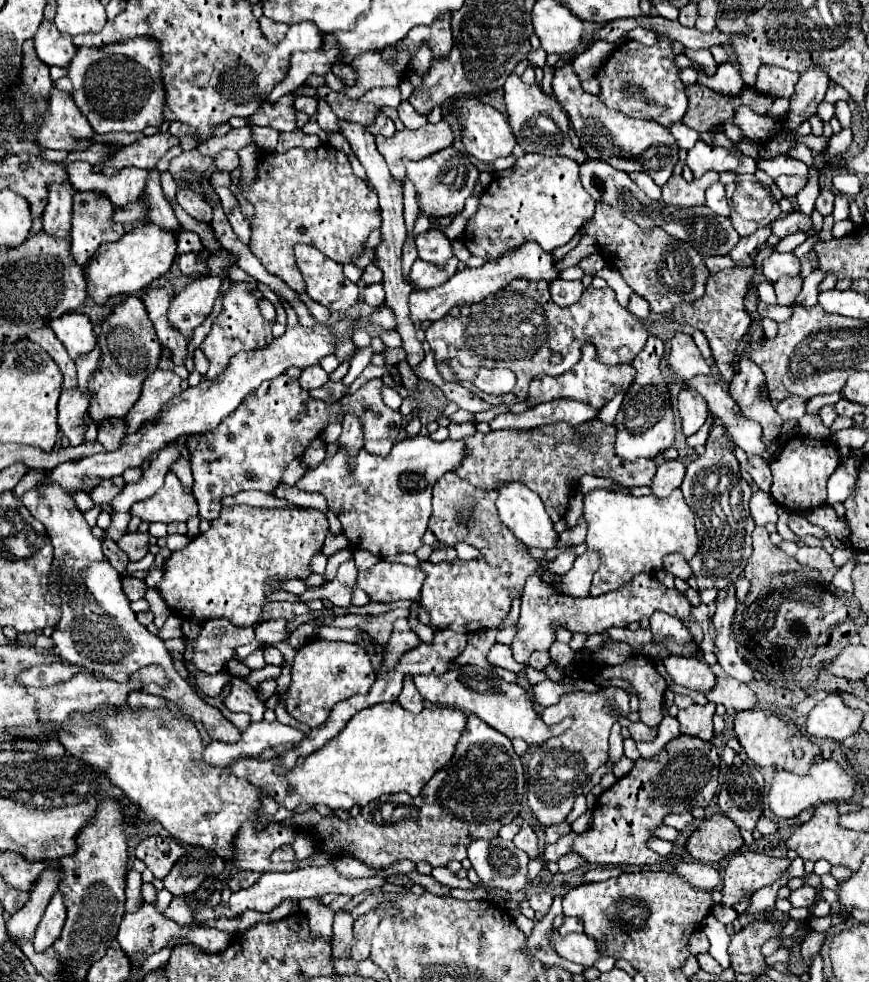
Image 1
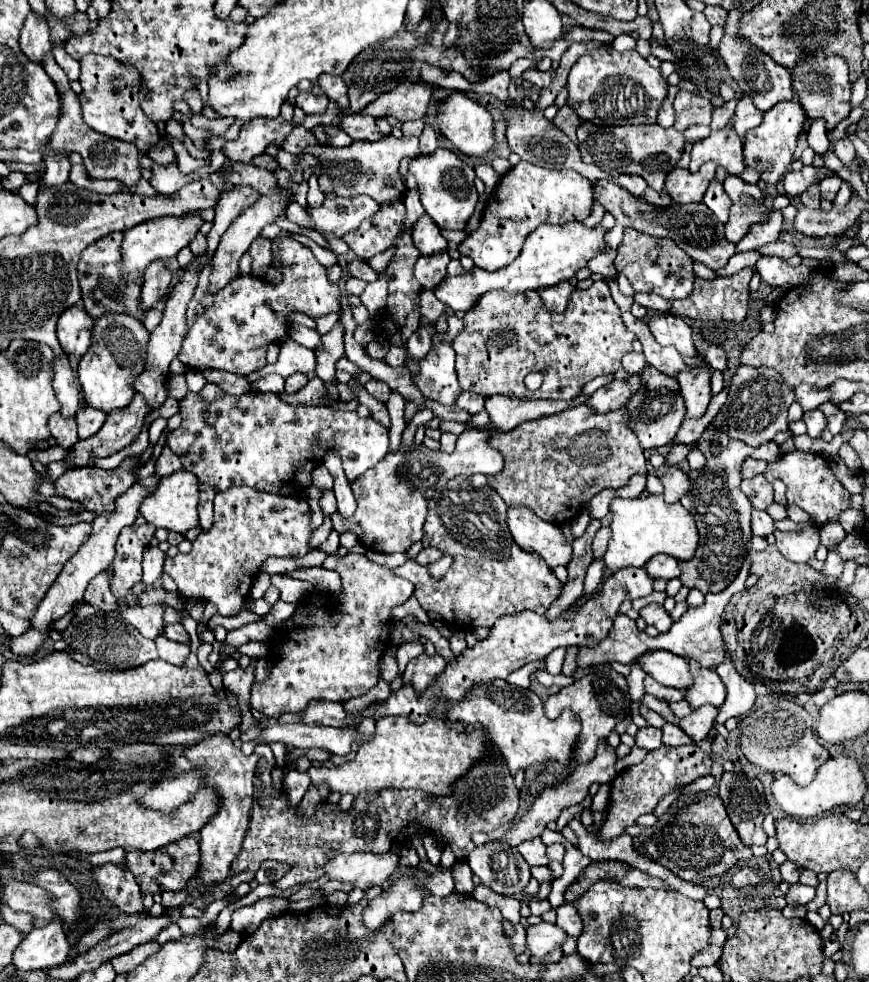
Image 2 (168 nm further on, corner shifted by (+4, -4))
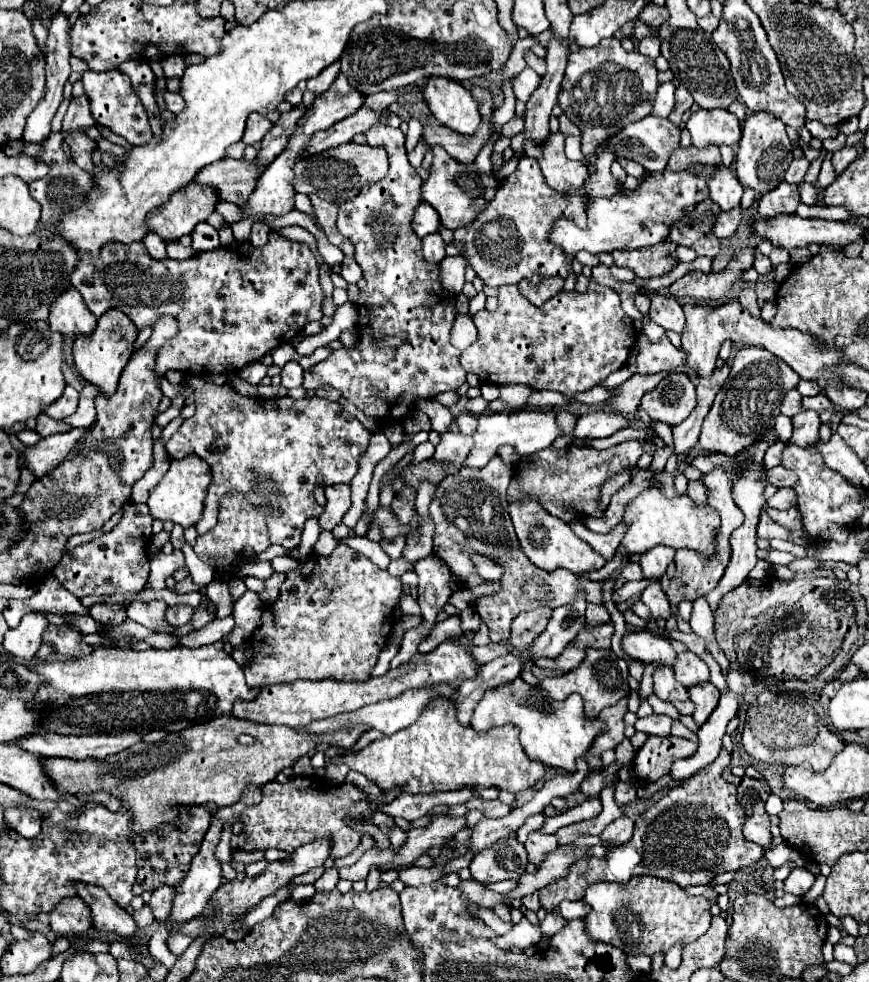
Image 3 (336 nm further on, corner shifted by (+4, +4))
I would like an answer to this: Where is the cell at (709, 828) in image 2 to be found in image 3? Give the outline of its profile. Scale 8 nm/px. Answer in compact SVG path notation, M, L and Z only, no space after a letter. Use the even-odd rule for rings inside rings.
M722 749L722 753L708 765L704 767L704 771L696 773L692 779L684 781L678 787L672 787L656 805L652 805L646 813L642 813L636 819L634 825L634 835L626 845L618 845L612 847L606 857L598 859L580 859L580 863L574 863L570 867L570 873L564 879L556 879L556 883L550 883L548 887L540 889L540 903L546 911L554 911L560 901L568 899L568 901L580 901L584 897L586 887L590 887L592 883L598 881L618 881L618 883L626 883L630 877L634 875L654 875L660 879L668 879L678 883L680 887L686 885L706 885L714 875L726 873L726 871L736 871L740 867L746 867L754 861L758 861L764 855L764 849L756 843L750 843L742 837L742 825L744 825L744 811L740 809L738 801L736 801L736 787L726 783L722 779L722 771L730 765L731 755Z

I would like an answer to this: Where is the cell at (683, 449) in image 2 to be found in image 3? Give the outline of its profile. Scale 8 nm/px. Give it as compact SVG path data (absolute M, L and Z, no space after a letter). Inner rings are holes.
M742 347L734 361L732 371L722 389L718 391L710 413L706 415L698 439L698 447L712 453L738 455L752 443L760 441L774 429L774 419L780 415L780 405L790 389L796 389L800 377L782 359L760 347Z

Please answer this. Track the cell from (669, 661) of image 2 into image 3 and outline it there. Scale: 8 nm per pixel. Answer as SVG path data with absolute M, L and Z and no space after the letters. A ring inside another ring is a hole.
M648 631L626 633L622 639L622 647L632 659L642 663L658 663L658 665L670 665L670 667L674 667L676 663L676 651L672 643Z

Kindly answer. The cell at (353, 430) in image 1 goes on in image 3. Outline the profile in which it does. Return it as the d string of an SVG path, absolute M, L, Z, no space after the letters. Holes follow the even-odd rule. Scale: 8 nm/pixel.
M332 485L326 487L326 507L324 513L318 517L322 529L332 529L336 527L344 513L350 509L350 485Z

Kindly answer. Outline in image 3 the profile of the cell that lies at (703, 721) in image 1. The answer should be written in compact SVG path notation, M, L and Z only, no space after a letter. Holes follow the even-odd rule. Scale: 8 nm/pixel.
M704 683L704 685L696 685L696 687L688 689L688 693L690 693L690 701L696 705L696 711L692 717L694 717L696 725L700 727L706 723L710 713L716 709L720 691L712 683Z

